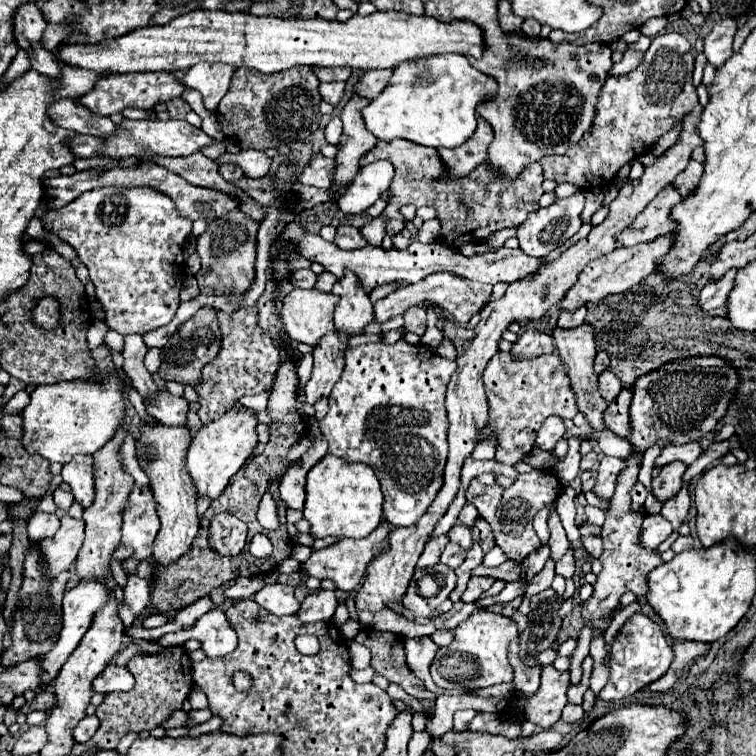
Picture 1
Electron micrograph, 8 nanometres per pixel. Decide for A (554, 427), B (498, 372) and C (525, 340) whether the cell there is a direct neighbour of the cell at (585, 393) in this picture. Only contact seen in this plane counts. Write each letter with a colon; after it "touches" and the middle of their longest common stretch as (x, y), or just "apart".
A: apart
B: touches (568, 380)
C: touches (553, 341)

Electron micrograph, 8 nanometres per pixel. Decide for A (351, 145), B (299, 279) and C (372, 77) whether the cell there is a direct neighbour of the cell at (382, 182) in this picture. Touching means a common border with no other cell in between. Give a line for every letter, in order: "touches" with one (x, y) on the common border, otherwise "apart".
A: touches (354, 176)
B: apart
C: apart

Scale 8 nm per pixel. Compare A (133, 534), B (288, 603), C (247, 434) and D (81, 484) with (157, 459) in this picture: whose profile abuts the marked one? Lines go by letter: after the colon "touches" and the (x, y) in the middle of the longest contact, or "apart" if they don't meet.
A: touches (158, 519)
B: apart
C: touches (186, 468)
D: apart

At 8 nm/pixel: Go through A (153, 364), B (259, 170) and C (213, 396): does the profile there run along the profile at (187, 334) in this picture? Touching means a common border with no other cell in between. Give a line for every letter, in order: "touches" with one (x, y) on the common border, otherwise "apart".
A: touches (160, 360)
B: apart
C: touches (218, 352)

